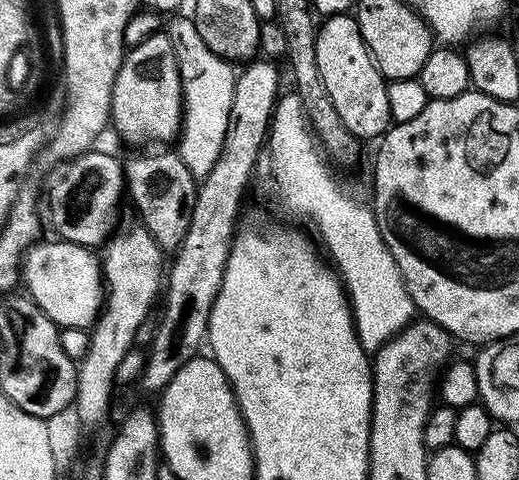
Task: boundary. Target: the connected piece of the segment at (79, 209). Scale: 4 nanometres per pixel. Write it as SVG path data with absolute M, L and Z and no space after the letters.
M100 148L87 150L78 158L58 162L48 171L49 179L43 190L41 217L63 242L97 248L114 233L113 221L117 218L117 205L123 202L125 172L122 159L104 154Z

